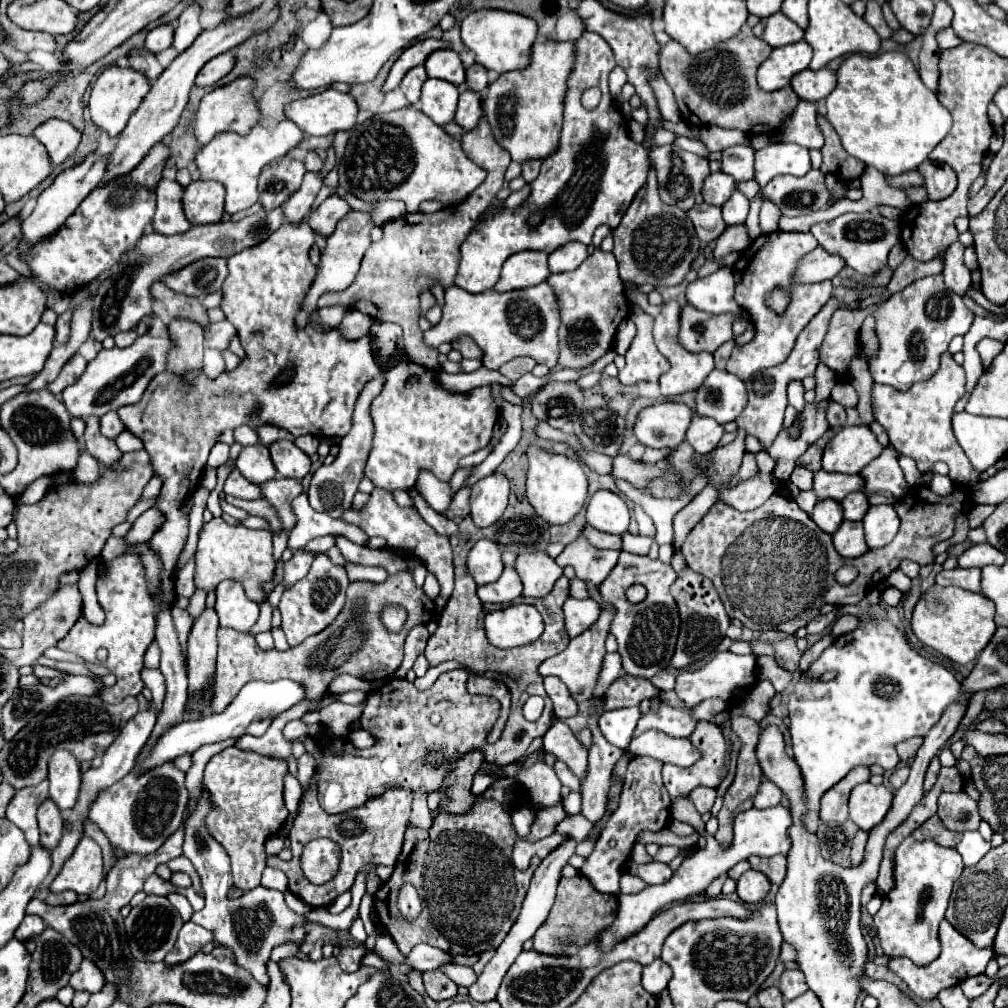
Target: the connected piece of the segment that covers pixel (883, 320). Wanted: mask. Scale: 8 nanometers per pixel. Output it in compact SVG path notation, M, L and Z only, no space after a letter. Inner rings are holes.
M929 275L923 279L917 279L915 283L911 283L907 289L893 293L875 313L875 333L879 339L879 349L877 353L869 359L869 373L873 377L875 383L885 383L891 385L899 391L907 391L913 383L925 381L927 377L931 377L937 369L939 369L939 357L943 351L947 351L949 341L955 335L965 335L971 327L973 321L973 313L963 305L961 297L957 293L951 293L945 283L943 283L943 275Z

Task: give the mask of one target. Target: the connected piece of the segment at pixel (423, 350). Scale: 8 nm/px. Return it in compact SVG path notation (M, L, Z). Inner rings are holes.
M481 117L475 129L467 131L461 137L461 147L473 163L487 171L485 181L459 205L445 207L431 215L419 213L417 223L415 219L409 219L409 215L389 221L383 227L383 237L371 243L371 247L367 249L357 279L345 291L331 291L319 297L319 307L345 303L351 309L369 313L373 319L399 323L405 335L405 353L413 361L423 361L427 367L433 369L439 367L439 351L423 343L423 331L419 329L419 291L423 287L431 287L435 281L453 283L459 267L461 243L469 235L477 219L489 209L493 197L503 185L507 165L511 163L511 155L495 141L491 125L485 117Z

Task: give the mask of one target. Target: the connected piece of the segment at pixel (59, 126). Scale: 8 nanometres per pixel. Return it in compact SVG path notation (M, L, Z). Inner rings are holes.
M57 117L41 123L33 131L33 135L47 147L49 157L55 165L63 163L77 149L79 139L81 139L81 131L75 129L75 125Z

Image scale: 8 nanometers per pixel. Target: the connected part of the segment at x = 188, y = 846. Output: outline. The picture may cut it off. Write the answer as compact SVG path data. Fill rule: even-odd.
M201 787L201 795L197 799L189 801L189 815L187 821L183 823L185 829L185 841L183 841L183 855L187 859L191 859L191 863L195 865L201 883L203 883L203 891L205 891L205 907L197 913L191 915L191 921L215 931L215 943L225 945L229 949L235 951L235 957L239 961L239 965L243 965L247 971L255 973L255 977L259 981L263 981L263 985L269 983L265 965L269 961L269 953L275 945L293 941L293 943L301 943L305 937L305 929L303 929L303 915L293 913L285 901L283 901L283 893L281 891L273 891L267 887L255 887L249 893L243 893L239 899L229 899L228 892L232 886L232 873L230 858L223 845L219 841L215 841L215 837L211 837L205 817L211 811L211 795L205 787Z

